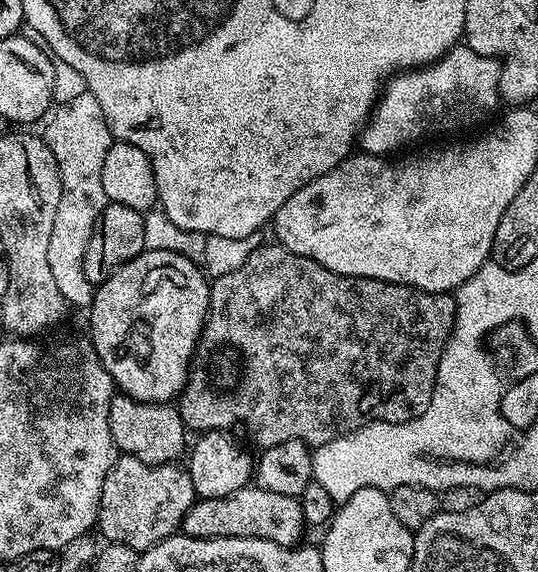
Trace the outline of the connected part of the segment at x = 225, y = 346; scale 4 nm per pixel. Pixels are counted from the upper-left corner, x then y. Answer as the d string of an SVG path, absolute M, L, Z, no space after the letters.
M271 245L250 251L241 266L233 265L225 275L211 279L208 315L204 317L196 351L188 364L188 379L178 395L178 409L185 427L195 432L228 432L231 426L245 426L256 448L282 444L286 440L302 440L309 448L315 448L335 438L353 434L371 422L409 422L422 416L422 412L426 412L426 404L430 404L440 357L456 319L455 297L451 293L435 294L419 290L417 286L403 286L386 280L347 278L344 274L330 272L306 256L290 252L282 245Z

